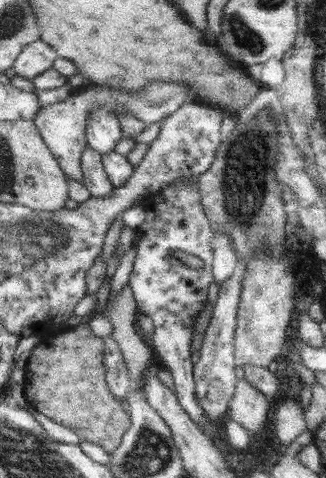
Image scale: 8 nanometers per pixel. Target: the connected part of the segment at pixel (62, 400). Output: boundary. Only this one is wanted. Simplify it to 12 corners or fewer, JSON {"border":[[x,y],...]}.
{"border":[[88,322],[48,336],[31,405],[108,455],[131,424]]}

